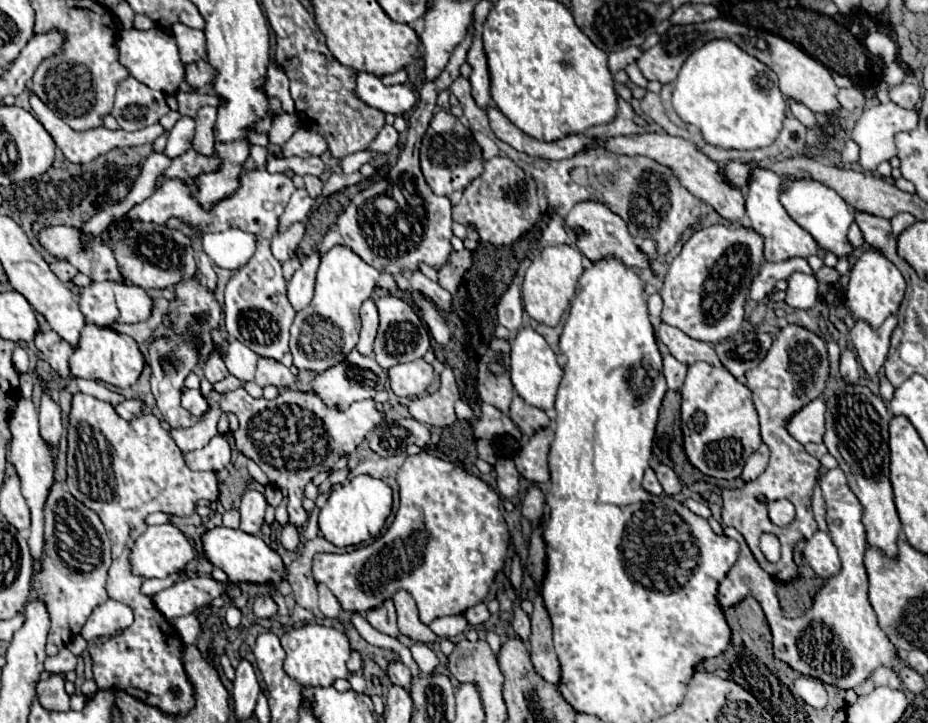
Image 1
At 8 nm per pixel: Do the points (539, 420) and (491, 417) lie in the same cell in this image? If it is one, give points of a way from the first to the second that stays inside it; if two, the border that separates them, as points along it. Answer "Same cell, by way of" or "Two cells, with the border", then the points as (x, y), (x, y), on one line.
Two cells, with the border (508, 414), (510, 419), (520, 428), (524, 439)

